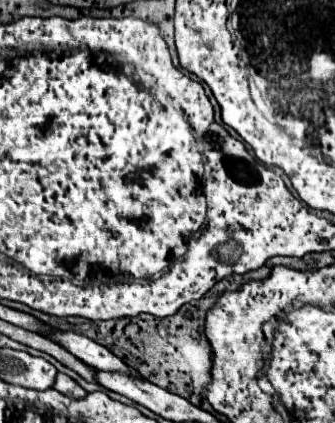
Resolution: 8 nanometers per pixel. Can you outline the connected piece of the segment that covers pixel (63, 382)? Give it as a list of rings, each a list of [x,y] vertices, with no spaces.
[[[61,372],[55,376],[53,388],[65,396],[71,396],[71,398],[85,398],[87,396],[87,392],[73,378],[69,378],[67,374],[61,374]]]

